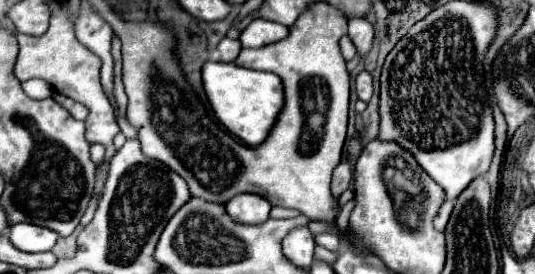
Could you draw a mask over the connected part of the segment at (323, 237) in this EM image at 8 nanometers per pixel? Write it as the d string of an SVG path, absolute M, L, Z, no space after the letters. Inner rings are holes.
M319 233L319 235L315 235L315 241L317 241L317 245L321 245L329 251L339 249L339 235L335 235L335 233Z

